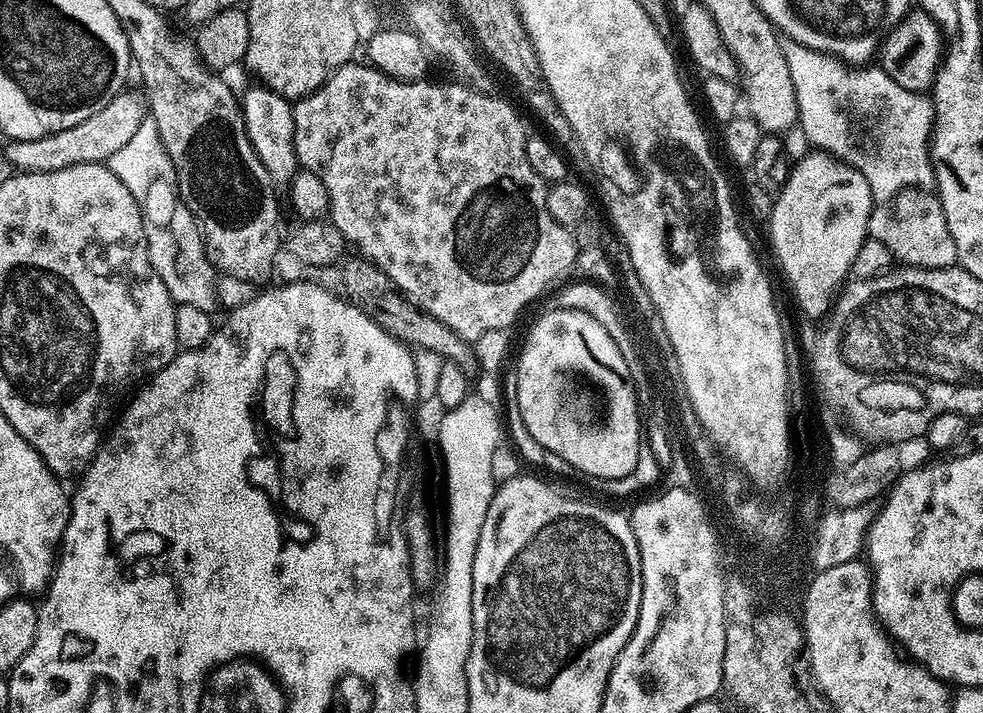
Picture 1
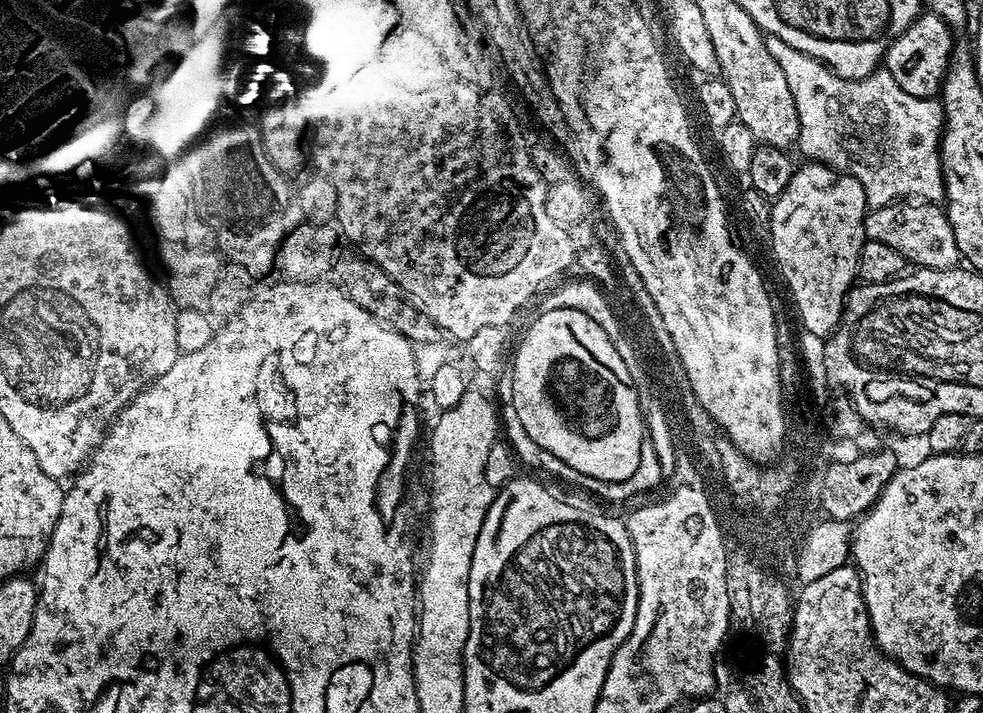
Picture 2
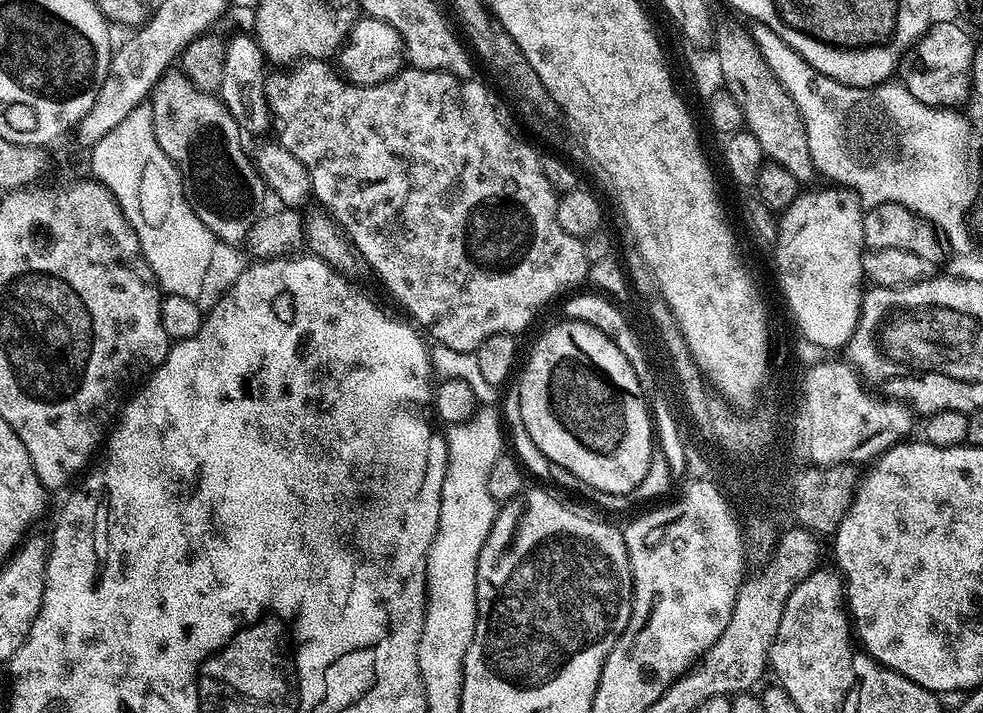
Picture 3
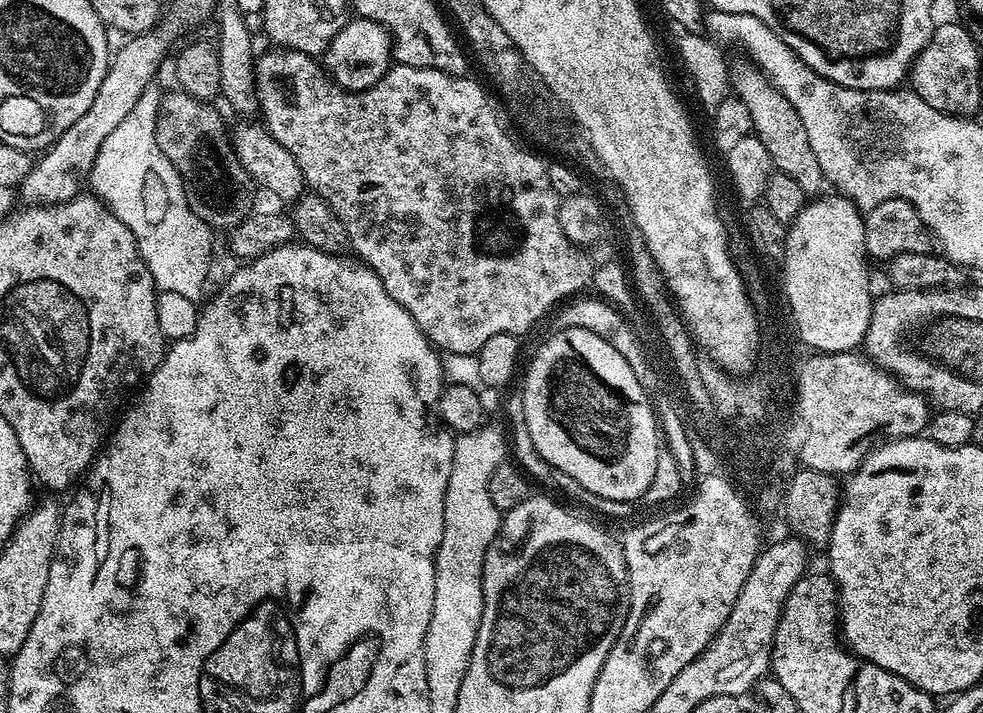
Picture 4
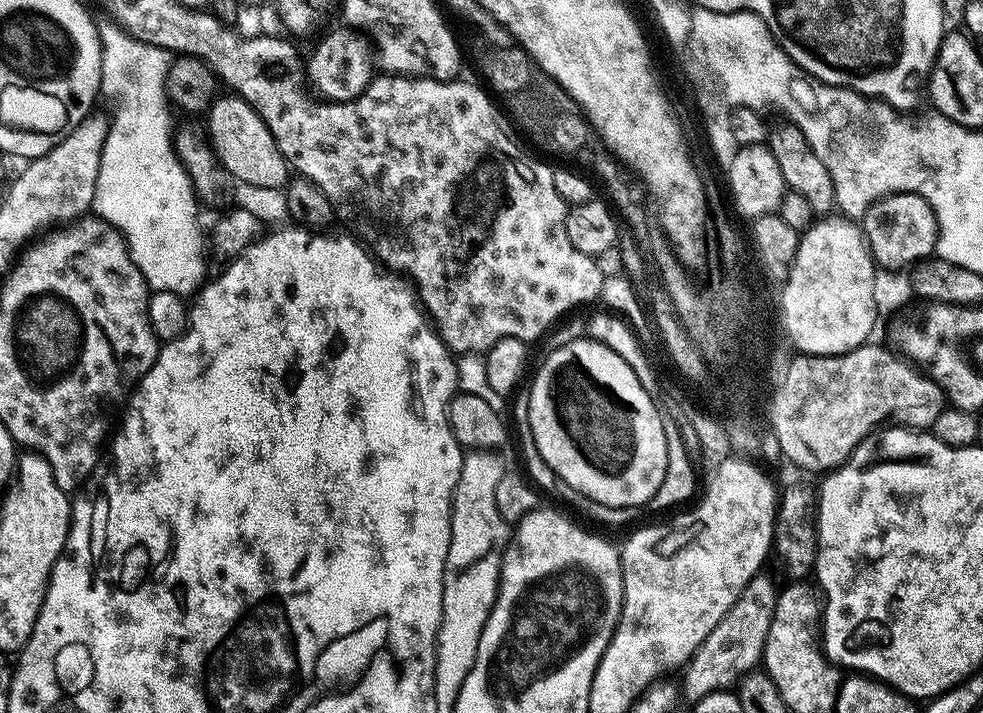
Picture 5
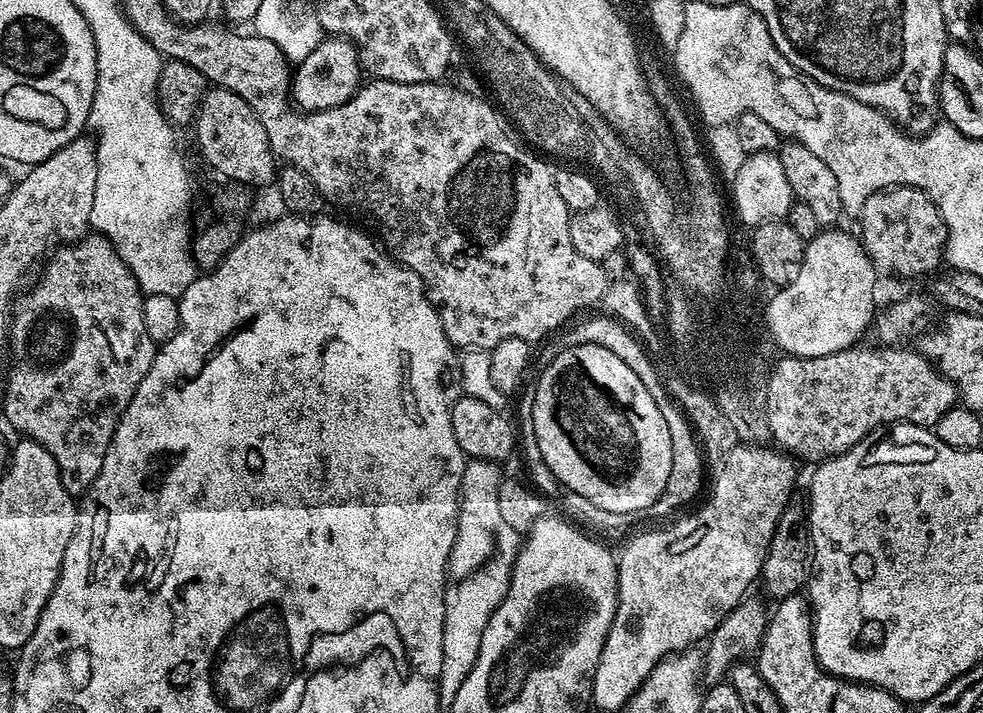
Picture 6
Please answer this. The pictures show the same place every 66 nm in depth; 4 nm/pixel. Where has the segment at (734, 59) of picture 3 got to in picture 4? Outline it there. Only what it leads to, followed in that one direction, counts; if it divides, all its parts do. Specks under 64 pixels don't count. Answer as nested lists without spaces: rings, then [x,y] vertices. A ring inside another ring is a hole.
[[[747,63],[731,69],[730,88],[750,112],[752,132],[762,142],[762,146],[766,146],[766,154],[770,154],[772,167],[777,173],[794,178],[808,198],[819,197],[825,191],[826,181],[822,166],[818,166],[814,146],[810,146],[810,134],[806,134],[802,118],[798,118],[798,110],[790,106],[788,99],[772,85],[766,73],[761,72],[755,63]]]

